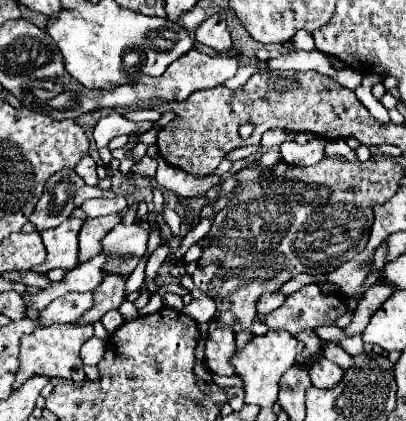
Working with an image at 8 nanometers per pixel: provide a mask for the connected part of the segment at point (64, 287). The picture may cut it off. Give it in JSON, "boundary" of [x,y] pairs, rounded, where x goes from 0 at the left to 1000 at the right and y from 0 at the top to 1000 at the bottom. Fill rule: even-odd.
{"boundary":[[[241,603],[236,613],[227,613],[227,618],[207,622],[207,627],[192,627],[182,641],[163,646],[158,665],[128,670],[103,694],[94,694],[94,698],[59,698],[64,727],[79,727],[84,736],[99,741],[128,713],[138,713],[148,703],[163,703],[172,694],[232,694],[251,675],[251,665],[261,656],[256,632],[261,632],[266,618],[271,618],[271,608]]]}

